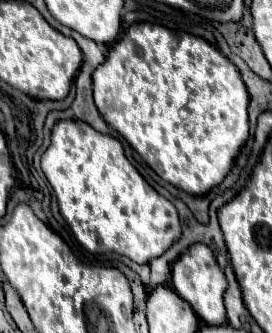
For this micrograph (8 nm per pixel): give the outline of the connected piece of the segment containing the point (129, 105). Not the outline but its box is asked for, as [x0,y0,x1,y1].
[93,22,249,195]

